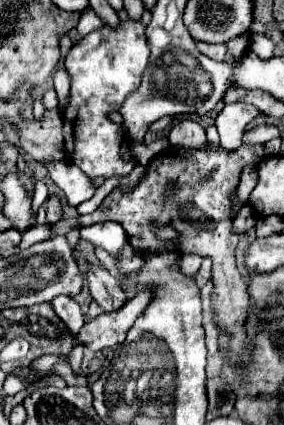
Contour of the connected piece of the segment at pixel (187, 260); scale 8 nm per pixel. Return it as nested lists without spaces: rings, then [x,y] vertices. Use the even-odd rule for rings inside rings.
[[[183,255],[181,257],[181,271],[185,275],[195,275],[199,271],[199,265],[201,265],[201,255]]]

